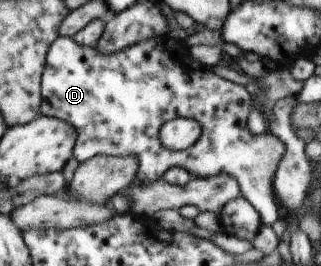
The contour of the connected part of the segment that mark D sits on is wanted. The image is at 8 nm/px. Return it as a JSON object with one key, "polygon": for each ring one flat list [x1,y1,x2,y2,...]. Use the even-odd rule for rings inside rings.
{"polygon":[[168,35,164,39,152,37,108,55,98,53,94,46,80,46,71,38,59,36,49,47,49,55,45,59,44,74,41,76,41,99,42,116,60,119,76,129,77,140,72,156,78,164,98,155,130,155,138,161,137,179,142,184,161,179,170,167,182,167,190,173,191,178,215,177,224,173,236,179,239,196,244,197,254,212,258,213,261,226,271,226,276,219,281,218,271,184,274,171,284,155,284,145,269,131,250,137,246,119,250,113,252,96,248,95,246,88,216,77,212,71,208,71,208,65,194,61,182,43,170,39],[175,118,194,119,200,127,200,135,194,145,181,151,162,147,158,139,160,127]]}

